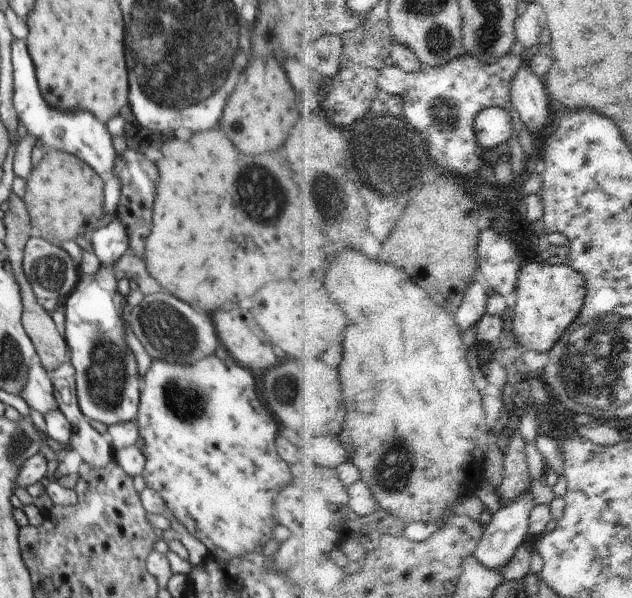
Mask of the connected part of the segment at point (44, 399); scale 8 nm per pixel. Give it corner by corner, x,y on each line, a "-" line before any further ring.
40,363
28,368
25,384
19,396
28,406
43,415
59,410
53,398
53,387
48,372

